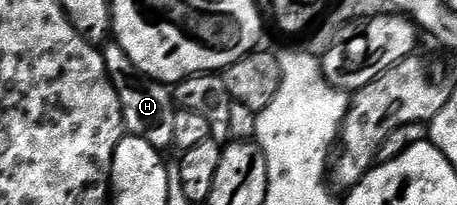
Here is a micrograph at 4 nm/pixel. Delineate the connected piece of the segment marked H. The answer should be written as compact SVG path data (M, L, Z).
M108 43L103 46L104 62L110 83L114 91L118 91L118 99L122 107L122 119L124 128L131 136L138 139L146 139L156 149L168 151L172 149L174 139L174 115L177 111L177 104L174 100L174 93L163 81L156 81L147 77L122 51L122 47L115 43Z

